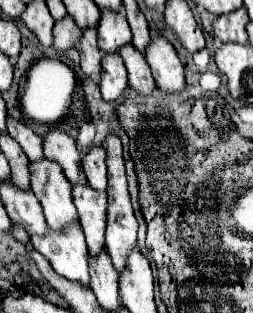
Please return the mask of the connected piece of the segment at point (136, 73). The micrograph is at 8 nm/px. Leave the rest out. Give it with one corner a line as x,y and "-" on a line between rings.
122,46
122,50
118,50
118,54
122,56
124,66
128,70
130,88
134,92
138,92
140,96
152,94
156,84
150,74
150,68
146,66
146,58
142,54
138,54
138,50
134,50
134,46

